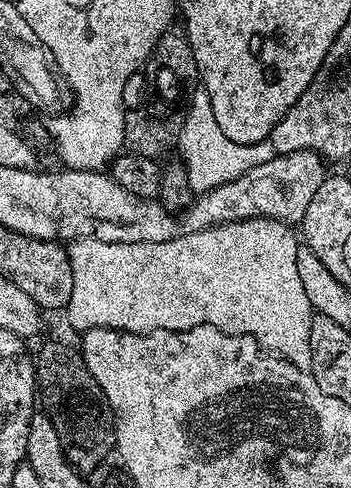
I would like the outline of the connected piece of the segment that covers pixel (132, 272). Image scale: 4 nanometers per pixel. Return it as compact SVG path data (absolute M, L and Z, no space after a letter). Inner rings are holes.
M252 217L246 221L232 221L226 225L216 225L203 231L195 231L186 237L176 237L163 243L103 243L94 237L81 237L77 241L68 242L71 271L73 272L73 294L67 306L69 325L76 331L86 329L118 329L124 333L151 333L156 329L170 329L180 332L196 325L210 325L223 329L226 333L238 333L240 337L254 337L264 349L268 349L290 361L295 367L312 370L311 359L311 319L313 308L303 292L303 283L299 279L299 270L295 263L295 255L299 237L290 226L270 217Z

